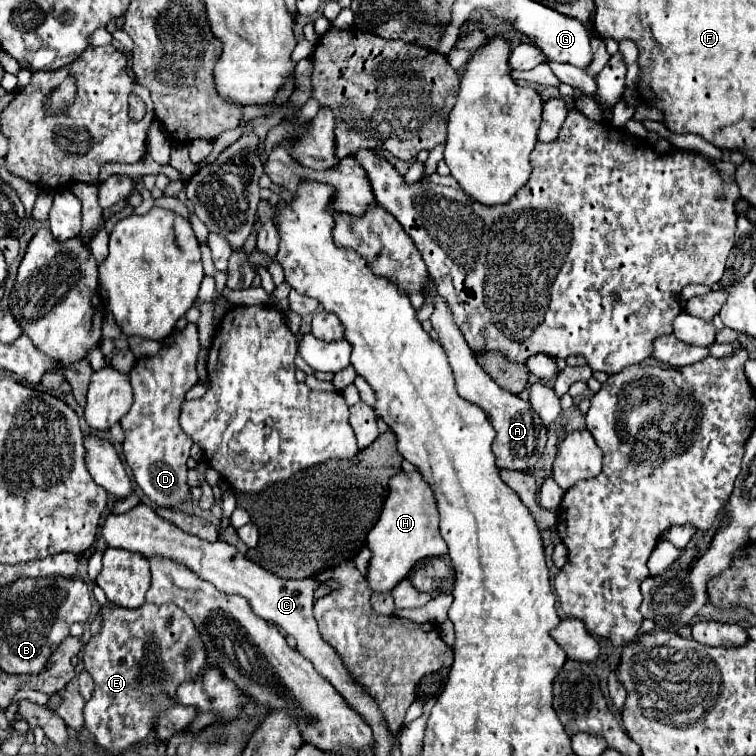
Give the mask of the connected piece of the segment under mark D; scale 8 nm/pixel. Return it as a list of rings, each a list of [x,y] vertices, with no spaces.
[[[188,323],[186,329],[180,335],[176,335],[174,345],[162,347],[154,357],[138,359],[136,365],[132,367],[132,371],[130,371],[130,385],[134,389],[134,403],[132,403],[130,411],[126,413],[126,417],[122,417],[122,421],[120,421],[120,425],[126,433],[122,449],[124,449],[124,459],[126,459],[128,467],[132,469],[132,475],[134,475],[136,483],[140,485],[140,489],[150,497],[150,501],[156,507],[180,507],[190,499],[190,487],[188,487],[188,481],[186,481],[186,475],[188,475],[186,461],[190,457],[192,441],[182,431],[180,423],[178,423],[178,417],[180,417],[180,407],[184,403],[184,395],[198,381],[198,375],[196,375],[198,353],[200,353],[198,327],[196,327],[196,323]]]

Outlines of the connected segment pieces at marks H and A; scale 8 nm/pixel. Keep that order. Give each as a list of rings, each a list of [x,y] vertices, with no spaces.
[[[402,471],[394,477],[394,481],[390,481],[390,493],[382,515],[368,533],[368,549],[372,557],[368,563],[366,581],[374,593],[390,593],[402,579],[408,577],[420,559],[440,557],[448,553],[448,545],[440,535],[438,501],[422,473]]]
[[[428,281],[426,289],[424,289],[426,297],[432,297],[436,303],[436,309],[430,317],[434,331],[438,333],[438,343],[442,345],[442,349],[446,351],[448,363],[452,367],[454,373],[454,381],[456,381],[456,391],[470,403],[476,403],[478,407],[482,407],[488,415],[488,421],[492,423],[494,431],[496,431],[496,439],[492,443],[492,451],[496,457],[496,465],[504,467],[504,469],[516,469],[516,471],[528,471],[530,467],[534,467],[544,451],[546,445],[546,427],[540,421],[540,417],[534,413],[534,409],[530,407],[528,401],[520,399],[518,395],[500,389],[488,373],[482,371],[482,367],[476,363],[474,351],[468,347],[468,343],[464,341],[460,329],[454,325],[450,311],[446,309],[446,303],[436,295],[434,283]]]

